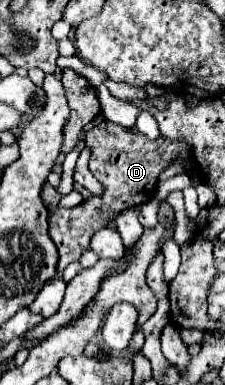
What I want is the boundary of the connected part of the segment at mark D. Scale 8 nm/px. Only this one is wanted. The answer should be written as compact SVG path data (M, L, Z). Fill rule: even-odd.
M103 120L101 124L93 126L87 132L87 146L91 148L91 160L89 160L89 170L91 174L103 182L105 194L103 196L93 196L91 200L71 208L71 210L61 210L57 208L49 216L49 236L55 242L59 250L59 272L69 264L81 258L81 254L89 248L91 236L107 228L107 224L119 216L123 210L141 206L143 202L149 202L153 198L155 186L157 186L157 176L171 164L173 158L181 156L187 160L187 170L191 168L191 148L185 142L173 142L167 138L159 140L149 140L137 130L125 130L109 120Z

